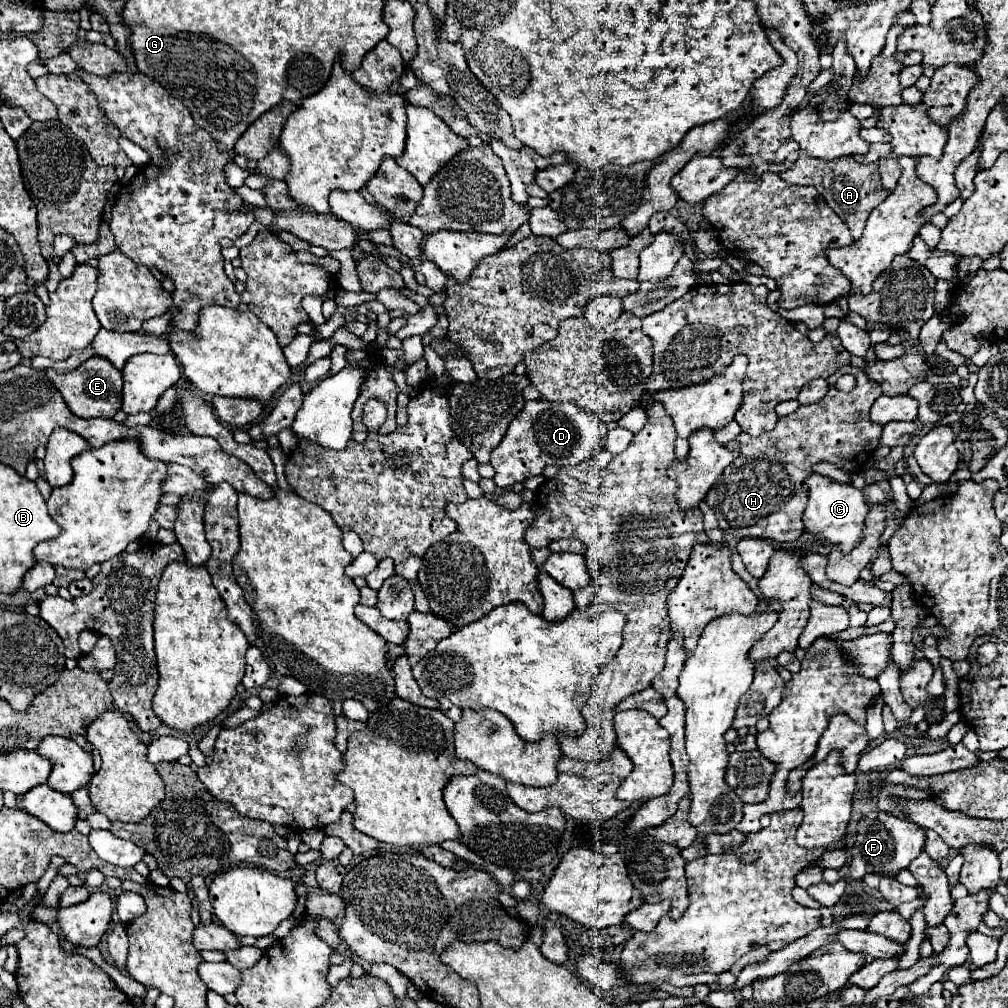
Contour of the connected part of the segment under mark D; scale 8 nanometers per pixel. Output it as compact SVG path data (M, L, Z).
M528 401L510 423L504 439L490 455L490 465L496 471L496 485L506 489L514 483L524 483L534 475L542 475L548 465L578 465L588 459L604 441L608 429L592 413L578 409L572 403Z

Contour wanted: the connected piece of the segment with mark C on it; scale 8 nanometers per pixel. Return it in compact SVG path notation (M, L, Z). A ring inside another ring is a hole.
M816 473L806 479L806 485L808 485L808 503L806 509L802 511L804 533L810 535L816 543L824 541L828 545L838 545L842 555L848 555L848 551L852 551L854 545L860 541L864 519L868 513L868 503L862 491L854 489L848 483L836 483Z

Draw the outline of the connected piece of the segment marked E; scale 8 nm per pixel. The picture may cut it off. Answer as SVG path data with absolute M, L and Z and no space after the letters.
M90 357L70 373L54 375L52 385L64 397L68 409L78 417L106 417L114 419L116 411L122 409L122 373L116 371L106 359Z

